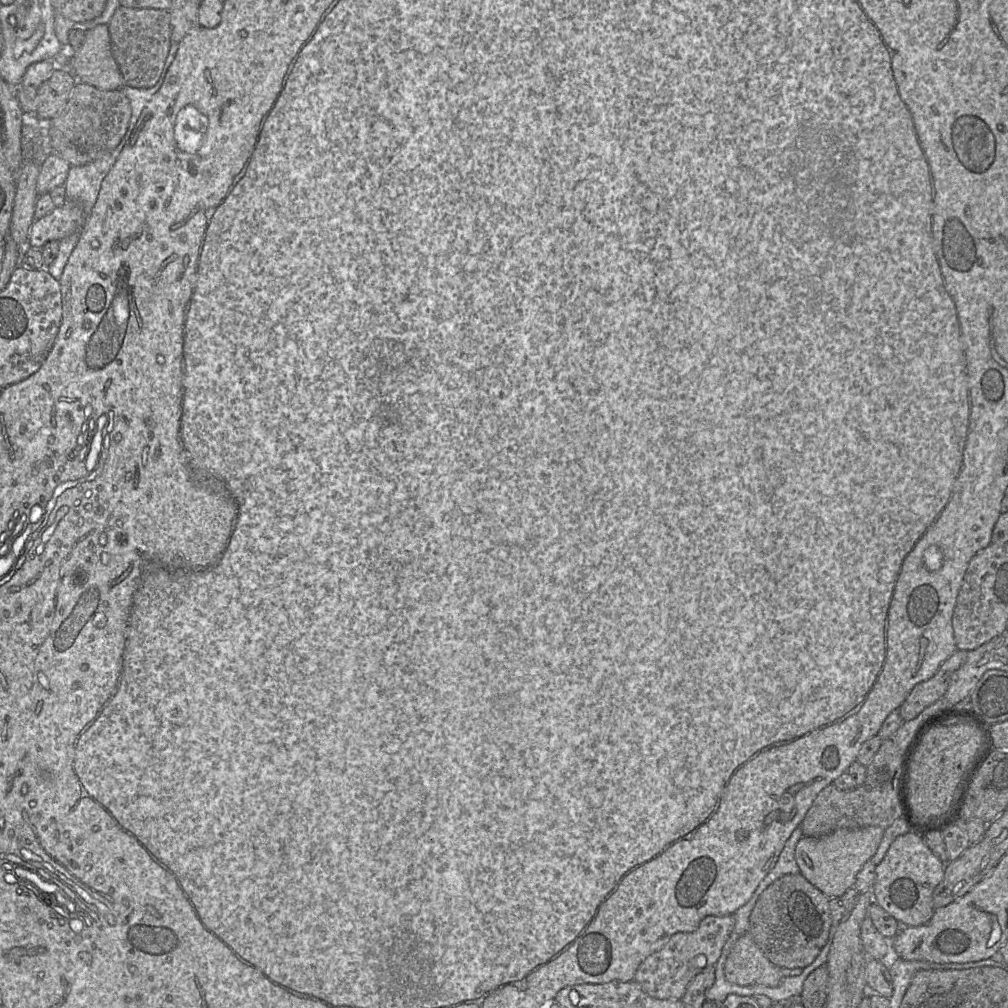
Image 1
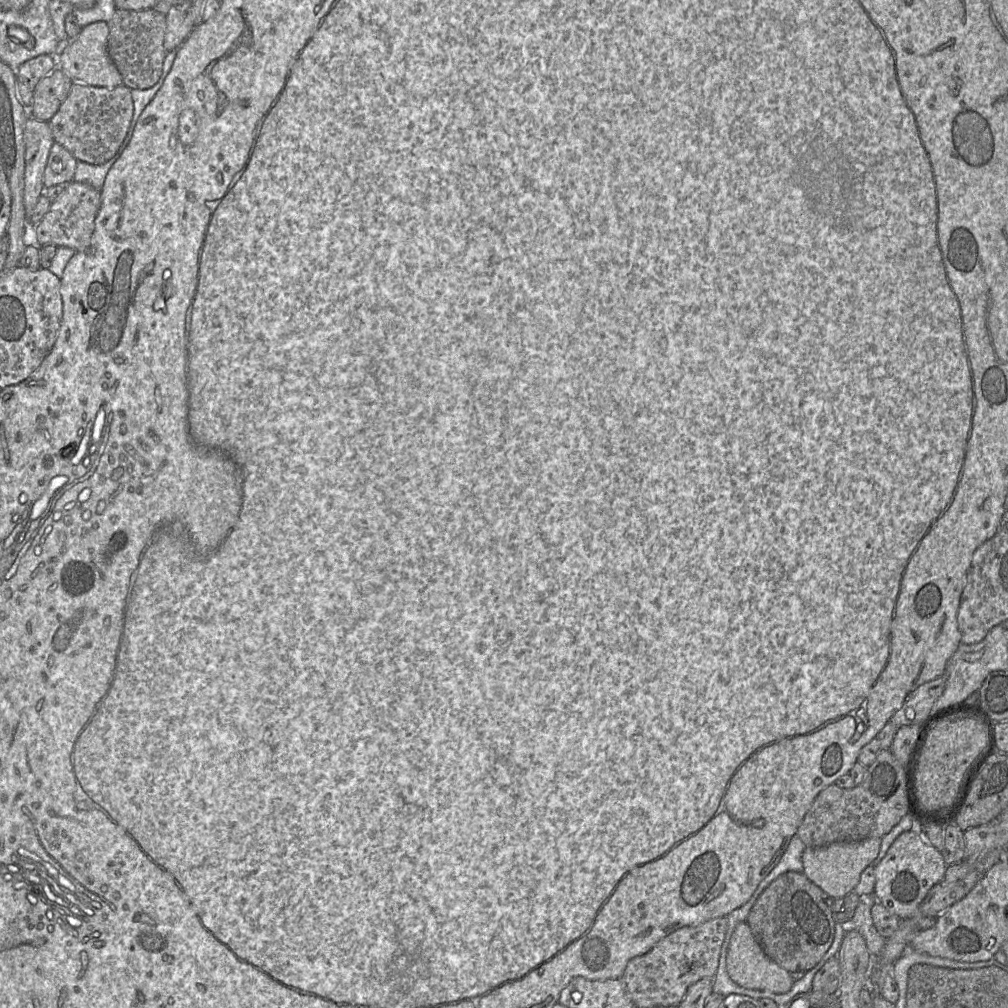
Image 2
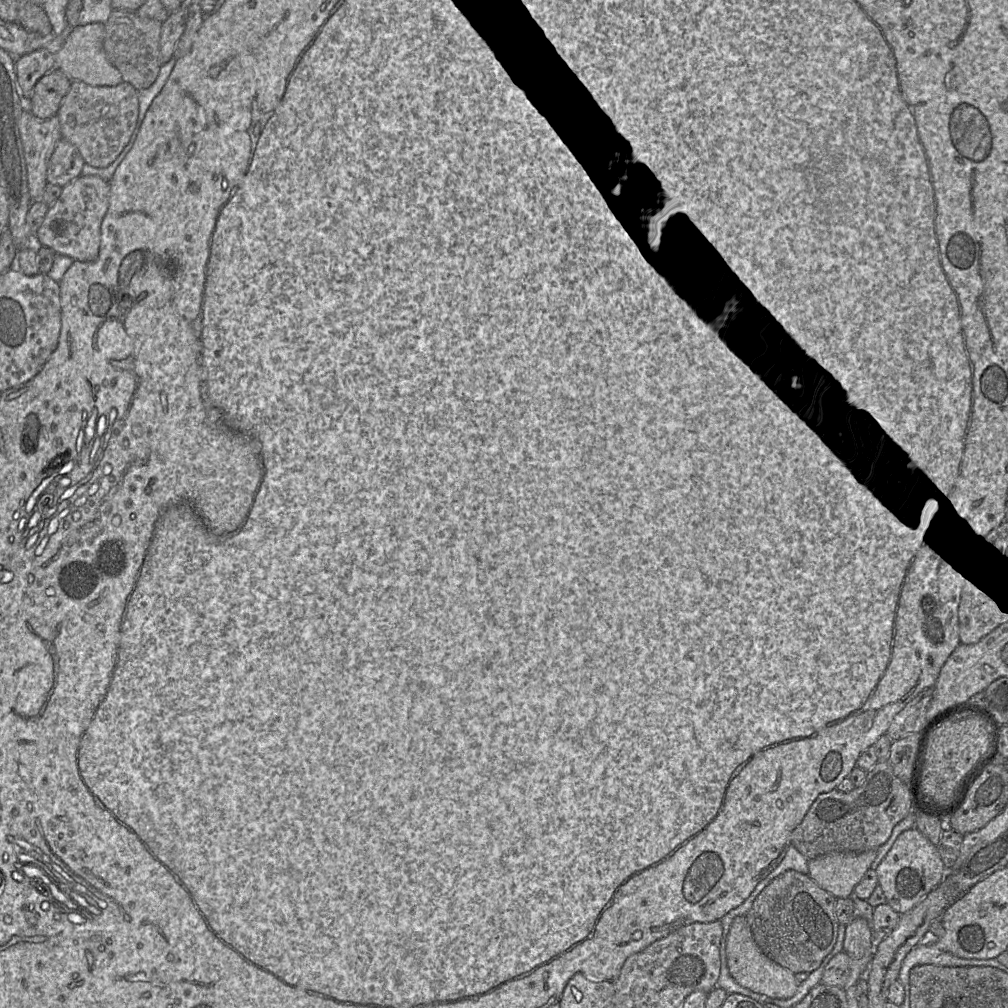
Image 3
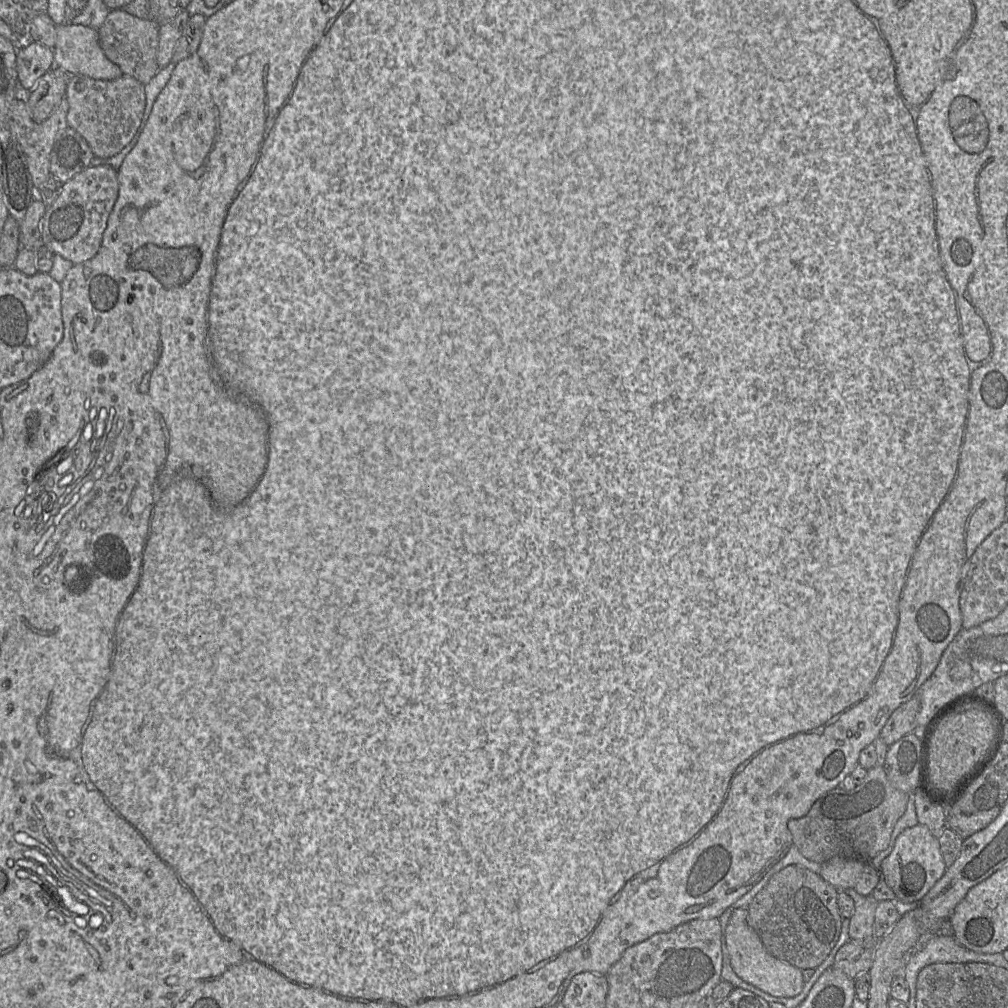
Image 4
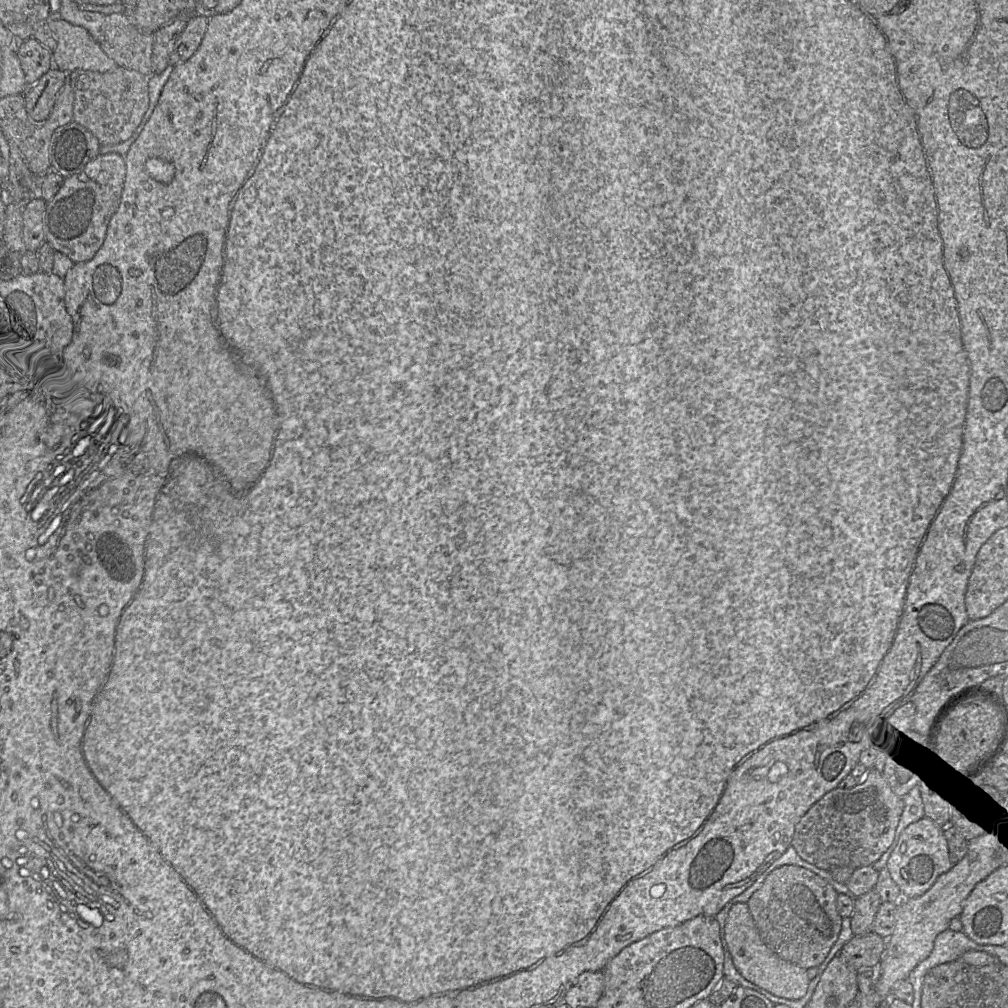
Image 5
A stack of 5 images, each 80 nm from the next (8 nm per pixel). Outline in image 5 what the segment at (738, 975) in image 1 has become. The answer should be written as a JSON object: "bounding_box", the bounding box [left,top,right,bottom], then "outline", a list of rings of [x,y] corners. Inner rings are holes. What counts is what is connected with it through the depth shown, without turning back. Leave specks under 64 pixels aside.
{"bounding_box":[725,903,810,999],"outline":[[[738,903],[731,908],[725,933],[734,965],[745,979],[787,999],[800,999],[806,994],[810,982],[806,969],[779,958],[769,949],[760,937],[747,903]]]}

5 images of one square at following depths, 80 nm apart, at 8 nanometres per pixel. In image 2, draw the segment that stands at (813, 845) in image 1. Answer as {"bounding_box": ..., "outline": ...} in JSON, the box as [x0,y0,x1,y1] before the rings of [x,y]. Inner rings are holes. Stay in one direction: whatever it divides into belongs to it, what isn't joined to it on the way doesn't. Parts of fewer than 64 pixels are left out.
{"bounding_box":[802,838,881,898],"outline":[[[881,838],[857,842],[835,842],[822,847],[806,847],[802,854],[805,876],[832,898],[852,892],[863,870],[872,864],[880,850]]]}

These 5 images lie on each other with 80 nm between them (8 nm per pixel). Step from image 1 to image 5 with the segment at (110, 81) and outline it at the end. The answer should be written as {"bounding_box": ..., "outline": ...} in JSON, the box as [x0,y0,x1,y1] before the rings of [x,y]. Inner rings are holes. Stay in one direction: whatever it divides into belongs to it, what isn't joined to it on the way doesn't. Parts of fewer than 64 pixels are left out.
{"bounding_box":[48,16,119,73],"outline":[[[51,16],[48,25],[57,41],[53,51],[54,67],[66,73],[75,70],[104,73],[119,67],[83,27],[72,25],[59,16]]]}

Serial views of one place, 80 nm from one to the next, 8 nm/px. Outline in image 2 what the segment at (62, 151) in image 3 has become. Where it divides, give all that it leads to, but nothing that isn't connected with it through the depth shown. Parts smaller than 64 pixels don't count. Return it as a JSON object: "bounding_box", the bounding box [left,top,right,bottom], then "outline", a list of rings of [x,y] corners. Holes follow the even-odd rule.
{"bounding_box":[43,142,77,188],"outline":[[[54,142],[43,175],[44,188],[68,184],[73,180],[77,166],[75,157],[63,146]]]}

